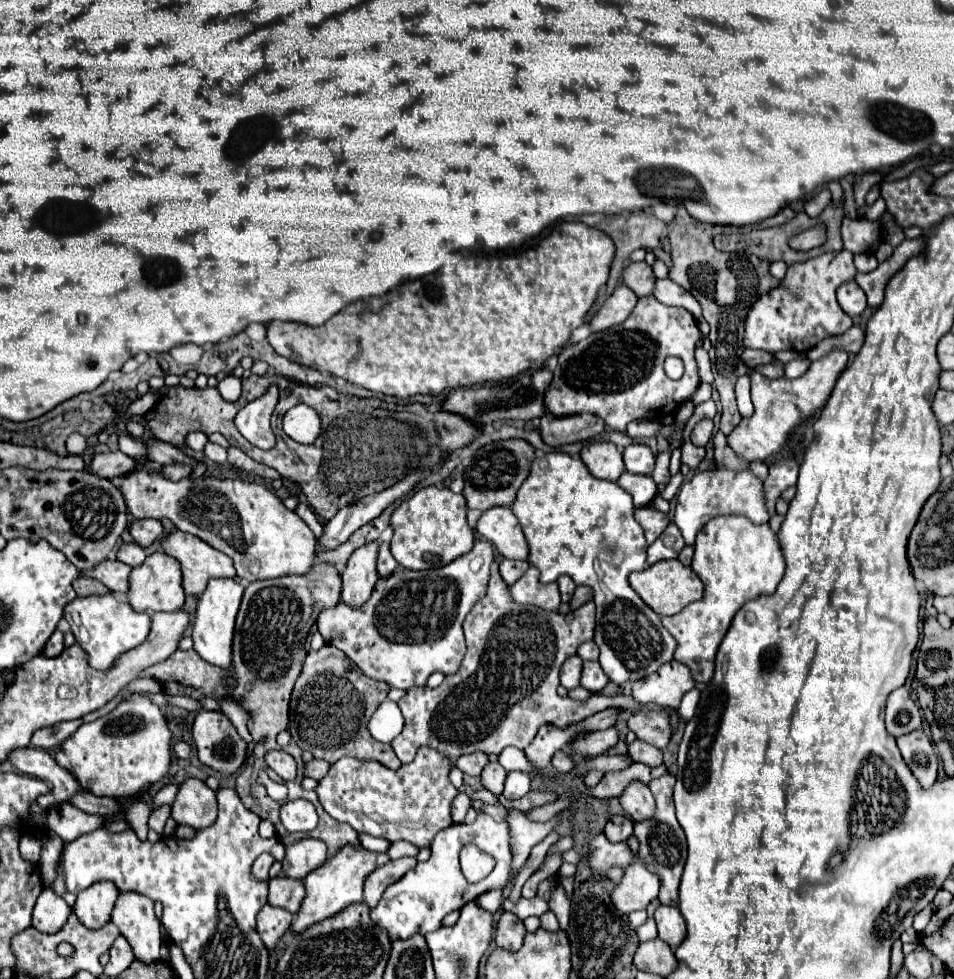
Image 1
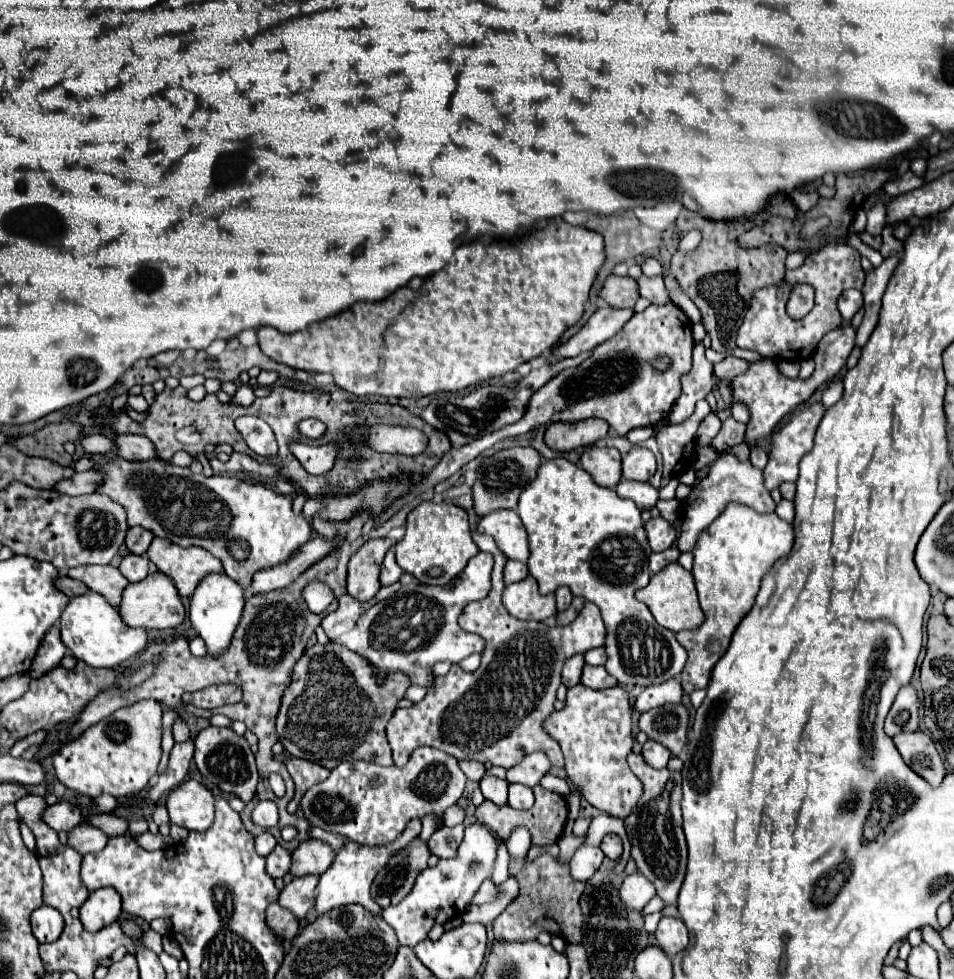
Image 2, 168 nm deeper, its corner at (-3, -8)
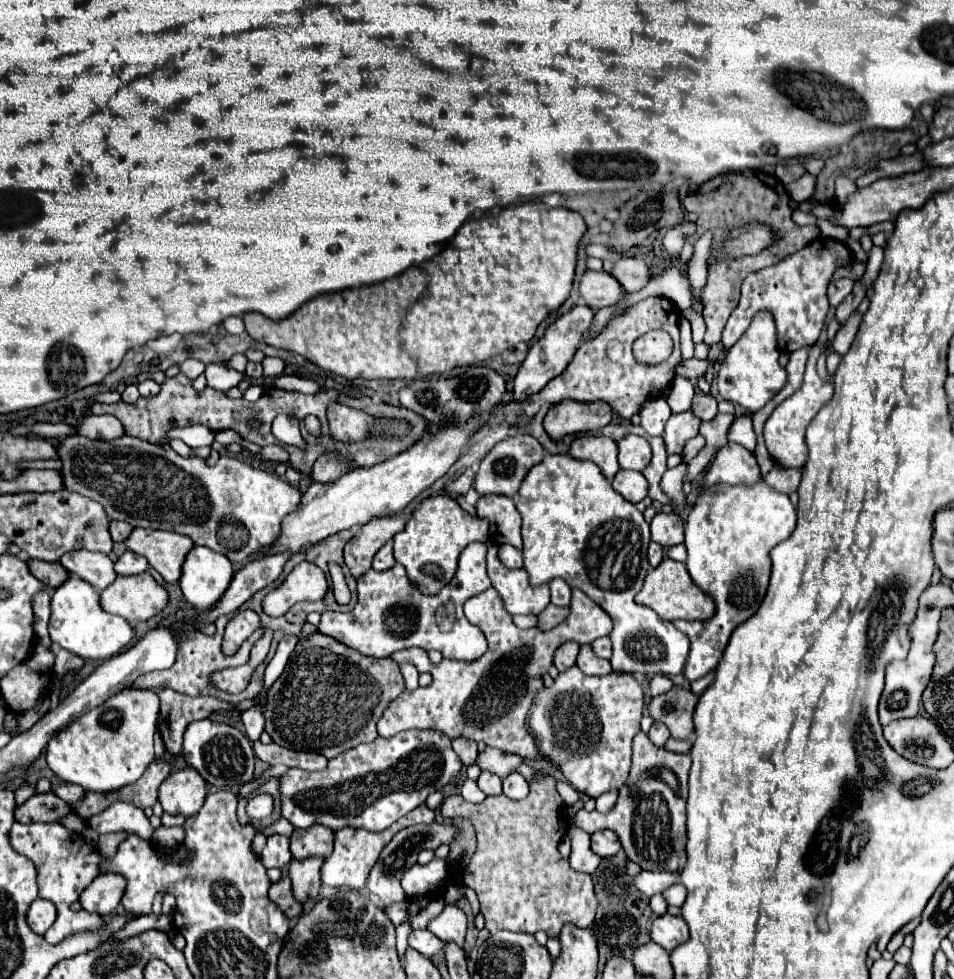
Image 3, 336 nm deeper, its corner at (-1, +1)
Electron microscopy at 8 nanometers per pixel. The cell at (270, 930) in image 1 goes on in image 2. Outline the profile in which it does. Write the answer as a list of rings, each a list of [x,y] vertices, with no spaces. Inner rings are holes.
[[[270,904],[266,910],[266,924],[284,942],[290,942],[298,934],[298,918],[278,904]]]

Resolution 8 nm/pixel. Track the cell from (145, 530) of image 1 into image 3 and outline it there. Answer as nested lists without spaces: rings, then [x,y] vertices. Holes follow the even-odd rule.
[[[110,521],[110,537],[112,537],[112,541],[126,539],[130,535],[130,531],[132,531],[132,527],[128,523],[124,523],[124,521]]]

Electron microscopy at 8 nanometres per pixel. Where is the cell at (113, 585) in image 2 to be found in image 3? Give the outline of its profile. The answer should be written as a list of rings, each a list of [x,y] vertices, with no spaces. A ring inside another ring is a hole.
[[[86,549],[68,551],[66,555],[62,555],[60,563],[70,575],[76,575],[88,581],[98,591],[106,589],[116,579],[114,563],[104,553],[96,553],[96,551],[92,553]]]

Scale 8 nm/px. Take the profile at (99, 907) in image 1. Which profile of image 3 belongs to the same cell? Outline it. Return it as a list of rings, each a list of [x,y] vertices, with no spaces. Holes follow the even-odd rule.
[[[106,873],[98,875],[80,895],[80,903],[86,911],[94,911],[100,915],[110,915],[118,907],[122,895],[126,891],[126,879],[122,875]]]

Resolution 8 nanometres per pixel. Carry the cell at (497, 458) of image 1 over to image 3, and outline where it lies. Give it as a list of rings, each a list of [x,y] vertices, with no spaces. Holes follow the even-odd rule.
[[[516,435],[510,439],[500,441],[498,445],[494,445],[494,449],[482,459],[480,463],[480,471],[474,479],[474,489],[480,495],[488,495],[488,493],[496,493],[496,495],[506,495],[506,497],[514,497],[520,489],[520,483],[524,481],[526,473],[538,465],[544,457],[544,449],[542,445],[532,437],[532,435]]]

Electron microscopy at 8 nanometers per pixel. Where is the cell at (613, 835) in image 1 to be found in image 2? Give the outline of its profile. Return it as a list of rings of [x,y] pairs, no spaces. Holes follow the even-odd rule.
[[[616,834],[604,836],[600,848],[602,848],[602,852],[604,852],[610,860],[618,860],[618,858],[622,856],[622,840],[620,840],[620,836],[616,836]]]

